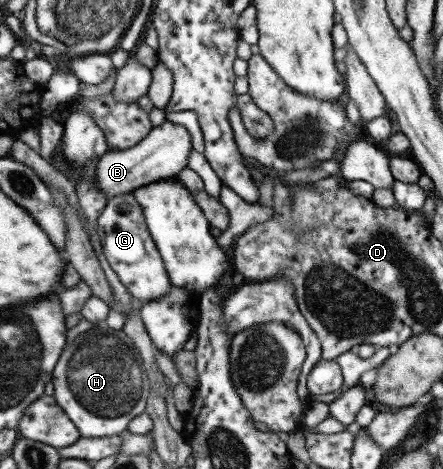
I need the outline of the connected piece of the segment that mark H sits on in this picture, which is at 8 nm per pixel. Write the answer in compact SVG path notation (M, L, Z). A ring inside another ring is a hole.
M95 326L82 331L63 346L51 373L53 396L56 405L68 416L80 437L106 437L126 430L128 422L144 412L149 384L141 357L133 343L122 331L112 331L108 327Z

